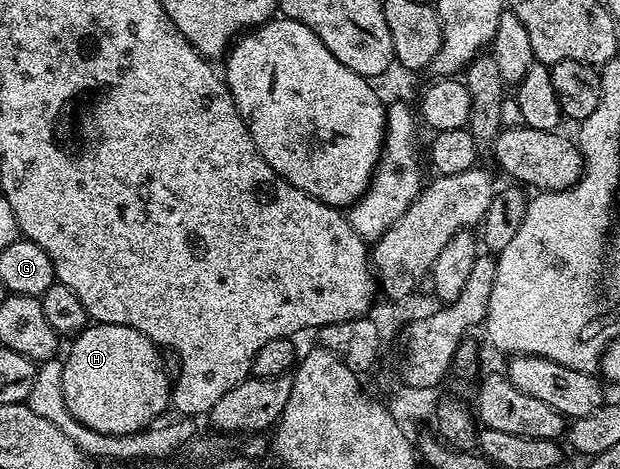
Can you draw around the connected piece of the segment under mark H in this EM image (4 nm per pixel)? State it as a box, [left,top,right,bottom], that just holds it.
[62,323,173,435]

